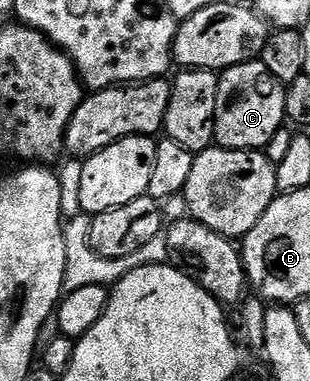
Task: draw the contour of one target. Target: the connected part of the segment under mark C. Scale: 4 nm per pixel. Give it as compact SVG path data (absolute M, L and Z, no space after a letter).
M261 59L243 61L222 70L217 87L214 144L220 149L266 150L273 135L277 135L287 121L286 94L284 82L277 80Z

